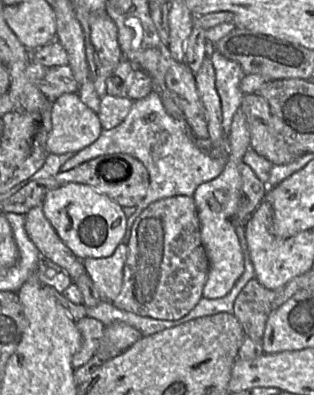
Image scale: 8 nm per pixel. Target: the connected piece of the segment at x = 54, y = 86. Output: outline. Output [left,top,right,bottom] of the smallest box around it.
[26,63,78,101]

